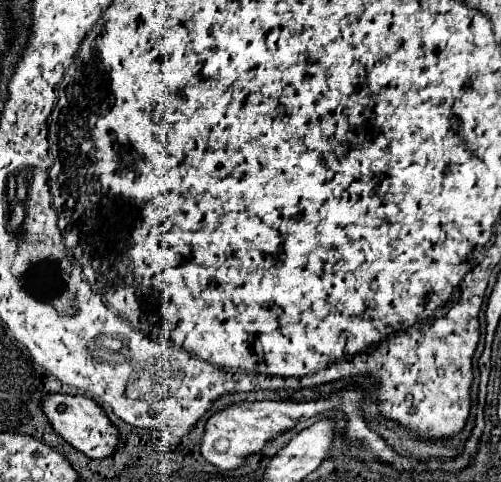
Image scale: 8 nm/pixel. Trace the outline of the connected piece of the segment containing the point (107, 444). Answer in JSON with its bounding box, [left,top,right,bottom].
[43,395,119,459]

